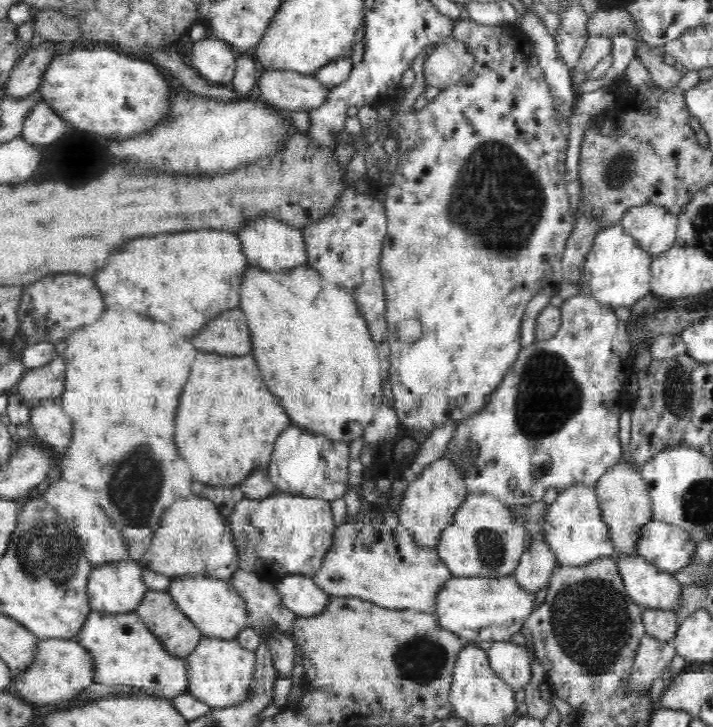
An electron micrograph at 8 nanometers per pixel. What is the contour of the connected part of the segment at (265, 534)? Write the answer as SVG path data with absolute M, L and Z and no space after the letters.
M274 492L263 499L244 497L226 517L238 548L239 568L255 573L261 579L276 583L289 575L314 577L332 546L335 536L331 501Z

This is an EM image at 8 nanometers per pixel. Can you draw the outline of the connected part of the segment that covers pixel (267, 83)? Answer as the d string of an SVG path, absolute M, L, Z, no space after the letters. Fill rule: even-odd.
M264 71L259 80L257 80L259 94L258 98L262 98L264 103L272 105L272 107L283 108L283 110L311 111L320 107L326 102L330 88L326 88L319 83L317 78L310 75L303 75L296 71Z

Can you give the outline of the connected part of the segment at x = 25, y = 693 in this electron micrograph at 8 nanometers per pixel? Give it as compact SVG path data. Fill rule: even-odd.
M40 639L38 651L35 652L34 663L22 675L16 675L11 682L9 689L16 692L16 696L34 704L52 704L68 702L77 694L91 686L95 678L95 665L92 655L78 644L75 639Z

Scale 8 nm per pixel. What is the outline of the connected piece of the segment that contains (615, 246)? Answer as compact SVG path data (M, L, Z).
M620 222L603 228L595 236L592 248L586 255L585 263L581 267L581 287L590 296L605 307L615 310L620 306L630 307L644 299L651 292L650 268L654 256L642 249L636 239L629 235Z

